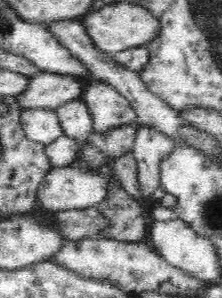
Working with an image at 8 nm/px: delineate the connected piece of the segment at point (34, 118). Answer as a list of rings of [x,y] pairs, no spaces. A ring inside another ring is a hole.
[[[30,110],[20,113],[20,123],[25,137],[33,143],[47,145],[64,135],[55,111]]]

